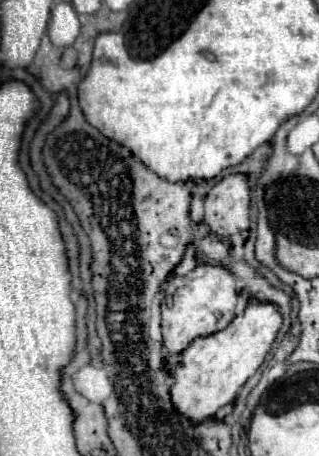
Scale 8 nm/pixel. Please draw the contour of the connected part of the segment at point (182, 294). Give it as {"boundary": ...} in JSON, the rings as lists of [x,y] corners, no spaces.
{"boundary":[[[197,263],[195,269],[183,277],[171,275],[161,303],[161,331],[169,353],[181,353],[193,339],[225,329],[235,317],[237,297],[237,277],[221,265]]]}

